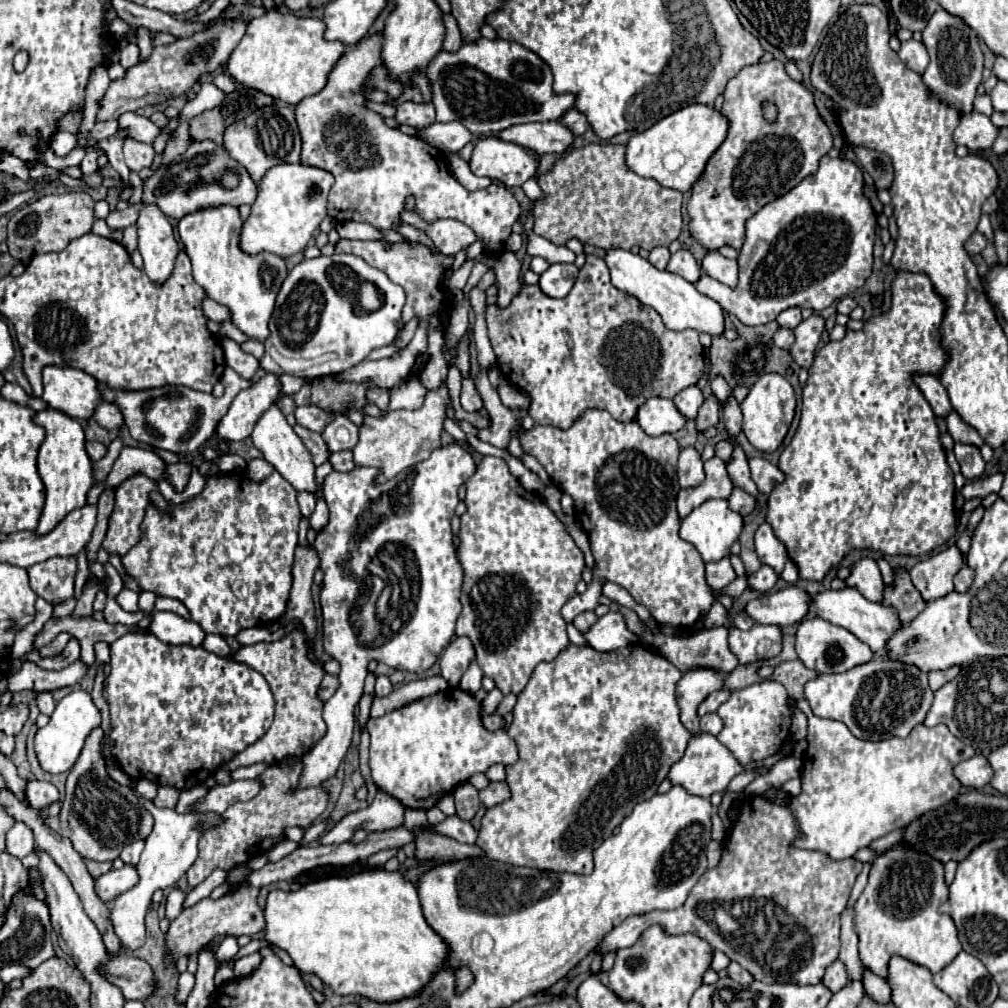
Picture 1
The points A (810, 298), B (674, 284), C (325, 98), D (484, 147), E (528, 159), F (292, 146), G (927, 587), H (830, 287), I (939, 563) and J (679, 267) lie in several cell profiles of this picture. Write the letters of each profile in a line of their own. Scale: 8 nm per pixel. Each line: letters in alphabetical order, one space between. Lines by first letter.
A H
B
C
D E
F
G I
J

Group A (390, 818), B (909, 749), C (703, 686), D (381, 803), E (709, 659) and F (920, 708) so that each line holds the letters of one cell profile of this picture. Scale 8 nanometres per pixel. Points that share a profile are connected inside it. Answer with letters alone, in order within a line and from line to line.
A D
B
C
E
F

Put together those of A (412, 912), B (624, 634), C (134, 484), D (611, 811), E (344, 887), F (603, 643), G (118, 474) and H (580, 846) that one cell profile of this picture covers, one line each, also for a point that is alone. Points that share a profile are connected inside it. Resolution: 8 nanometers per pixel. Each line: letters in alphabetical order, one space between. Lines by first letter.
A E
B F
C
D H
G

